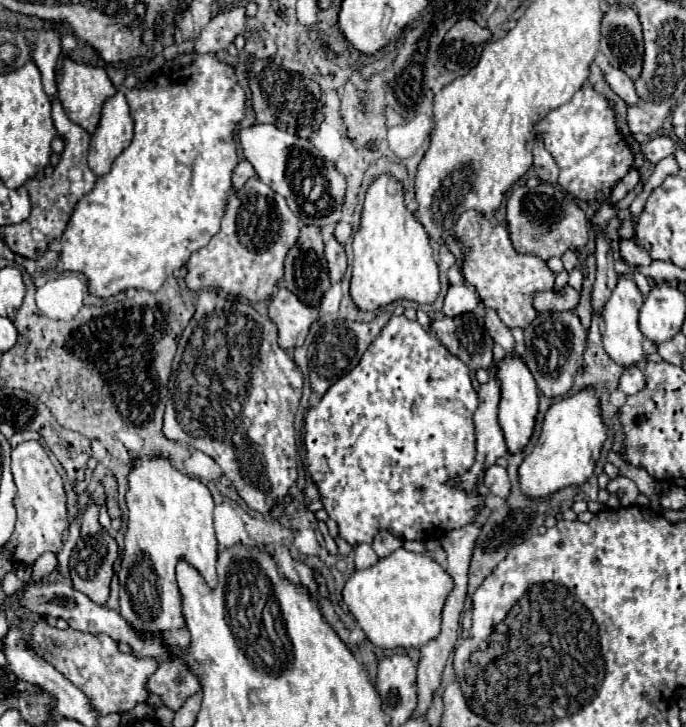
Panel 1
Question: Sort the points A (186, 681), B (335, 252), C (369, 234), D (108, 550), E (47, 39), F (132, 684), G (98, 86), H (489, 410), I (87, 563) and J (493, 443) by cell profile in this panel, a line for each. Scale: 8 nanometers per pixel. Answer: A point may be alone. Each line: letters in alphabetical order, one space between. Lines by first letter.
A
B
C
D I
E
F
G
H J

